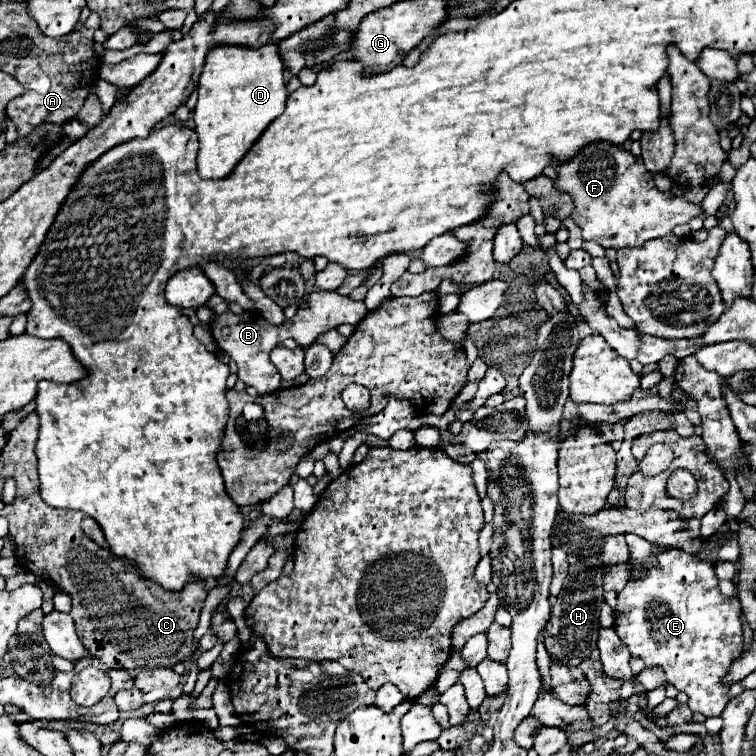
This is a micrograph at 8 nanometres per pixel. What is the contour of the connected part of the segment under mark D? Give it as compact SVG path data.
M277 44L261 48L217 46L209 52L199 78L199 100L193 110L199 138L197 172L201 178L221 180L249 152L265 128L285 110L283 104L283 60Z

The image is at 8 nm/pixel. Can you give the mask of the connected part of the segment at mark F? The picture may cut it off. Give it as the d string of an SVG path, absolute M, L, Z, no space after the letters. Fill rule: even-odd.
M595 142L585 146L579 156L575 156L573 160L555 166L559 172L559 178L555 180L555 186L567 194L573 196L575 200L575 210L571 214L571 218L575 220L575 224L583 230L583 240L593 240L603 248L635 248L635 246L643 246L647 240L653 238L661 238L665 234L669 234L675 226L679 224L687 224L691 218L703 214L701 204L693 204L687 202L685 198L677 198L671 192L659 192L653 176L645 170L643 160L635 158L631 152L617 148L609 142Z

